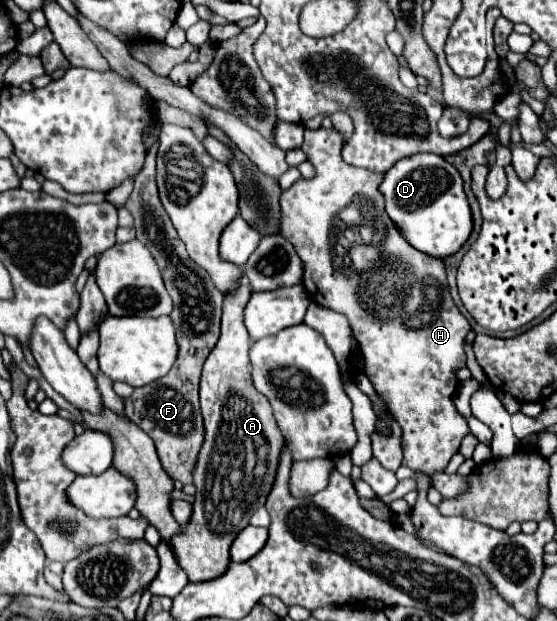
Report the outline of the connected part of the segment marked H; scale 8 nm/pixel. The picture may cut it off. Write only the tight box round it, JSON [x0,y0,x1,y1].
[281,128,471,474]

